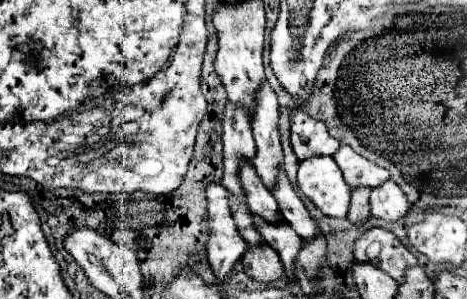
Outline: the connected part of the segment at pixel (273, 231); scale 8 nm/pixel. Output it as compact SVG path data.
M256 216L256 226L258 226L258 232L262 234L264 242L270 248L274 248L278 252L278 256L282 258L284 272L286 272L288 280L298 282L298 278L294 274L294 260L296 260L296 252L300 252L302 238L296 236L296 232L292 232L290 224L286 224L286 222L268 224L268 222L260 220L260 216Z

